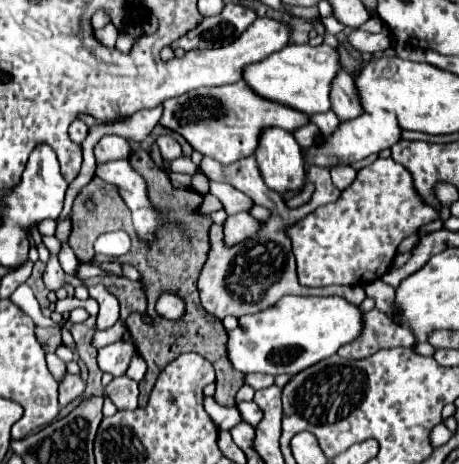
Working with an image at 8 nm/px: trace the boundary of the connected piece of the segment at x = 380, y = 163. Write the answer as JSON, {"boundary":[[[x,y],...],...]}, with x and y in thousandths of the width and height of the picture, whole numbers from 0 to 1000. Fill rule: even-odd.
{"boundary":[[[824,341],[815,353],[806,353],[806,358],[797,358],[797,362],[789,362],[789,366],[780,371],[776,388],[771,388],[754,409],[745,409],[736,435],[728,435],[728,440],[710,440],[710,444],[697,444],[693,453],[684,453],[684,457],[671,461],[667,470],[649,474],[641,487],[627,487],[627,491],[623,491],[623,504],[627,504],[632,522],[636,522],[636,543],[641,543],[641,552],[645,552],[649,608],[658,608],[658,616],[719,616],[719,612],[789,612],[789,608],[824,603],[832,591],[841,591],[841,586],[850,582],[854,560],[858,560],[858,552],[863,552],[863,534],[867,534],[867,526],[871,526],[885,509],[906,504],[911,491],[915,491],[919,483],[932,483],[932,478],[941,478],[941,474],[950,474],[950,470],[954,470],[954,457],[950,457],[946,448],[928,444],[928,440],[915,431],[915,422],[902,414],[893,371],[889,371],[880,358],[871,358],[867,349],[858,349],[854,341],[841,341],[841,345],[837,345],[837,341]]]}

